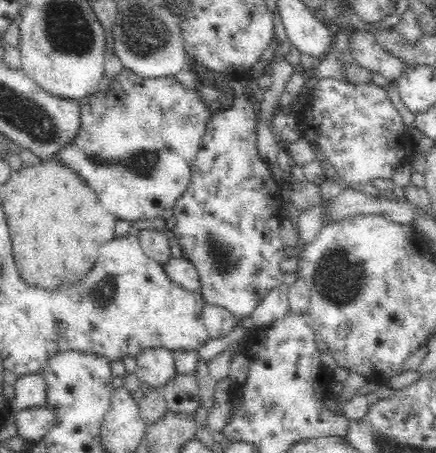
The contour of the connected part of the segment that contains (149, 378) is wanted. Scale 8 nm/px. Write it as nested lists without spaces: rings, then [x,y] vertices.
[[[164,347],[143,350],[136,358],[135,375],[140,382],[145,382],[152,389],[160,389],[178,376],[172,351]]]

